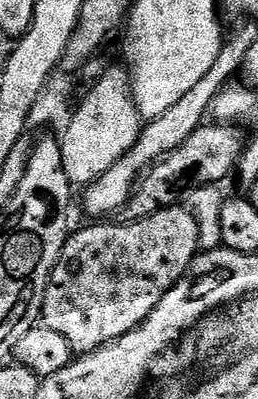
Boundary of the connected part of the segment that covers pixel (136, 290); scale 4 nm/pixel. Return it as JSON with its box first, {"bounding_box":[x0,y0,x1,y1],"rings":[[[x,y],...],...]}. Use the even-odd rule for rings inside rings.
{"bounding_box":[43,206,200,353],"rings":[[[184,206],[158,210],[150,218],[131,222],[96,222],[93,228],[73,231],[64,243],[44,295],[43,327],[58,330],[72,346],[73,353],[96,352],[103,344],[130,334],[156,309],[158,302],[183,276],[188,275],[194,251],[200,242],[199,224],[193,211]]]}

